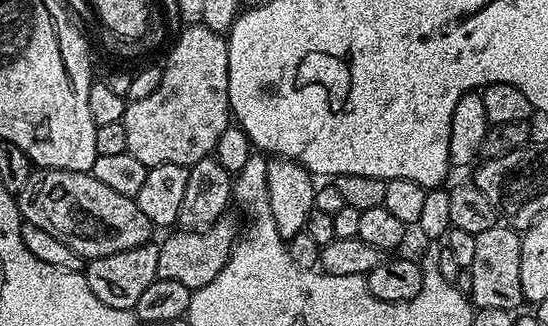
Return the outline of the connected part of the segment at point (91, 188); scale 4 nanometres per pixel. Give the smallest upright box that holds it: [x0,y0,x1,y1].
[17,168,153,261]

